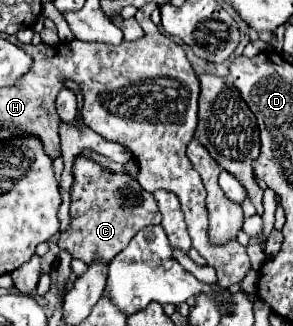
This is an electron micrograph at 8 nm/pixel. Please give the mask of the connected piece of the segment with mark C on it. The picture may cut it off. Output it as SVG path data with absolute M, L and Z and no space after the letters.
M82 155L74 161L74 185L70 195L70 225L60 233L58 247L68 251L74 259L82 259L84 263L90 263L96 255L104 261L110 261L140 229L160 223L160 211L152 193L144 191L136 179L124 173L106 171Z

